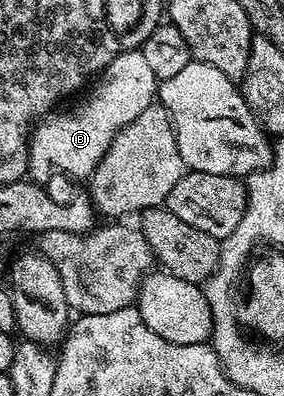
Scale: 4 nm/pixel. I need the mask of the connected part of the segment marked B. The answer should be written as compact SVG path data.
M119 51L117 58L113 58L113 62L109 62L109 66L99 73L83 98L68 112L52 111L30 129L27 167L32 181L47 182L51 172L90 177L101 158L105 158L105 150L109 150L116 134L129 126L129 122L133 122L141 110L156 103L157 81L143 51Z

